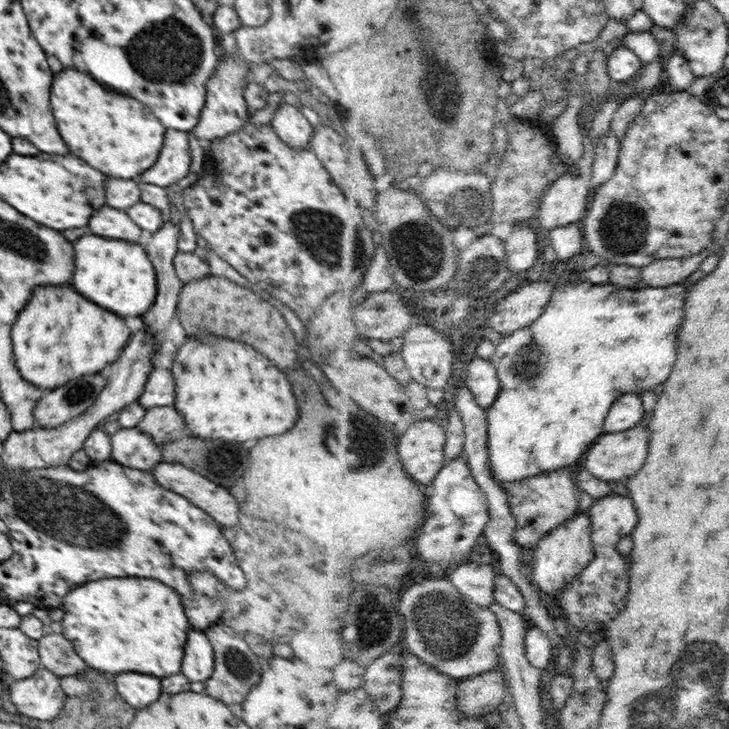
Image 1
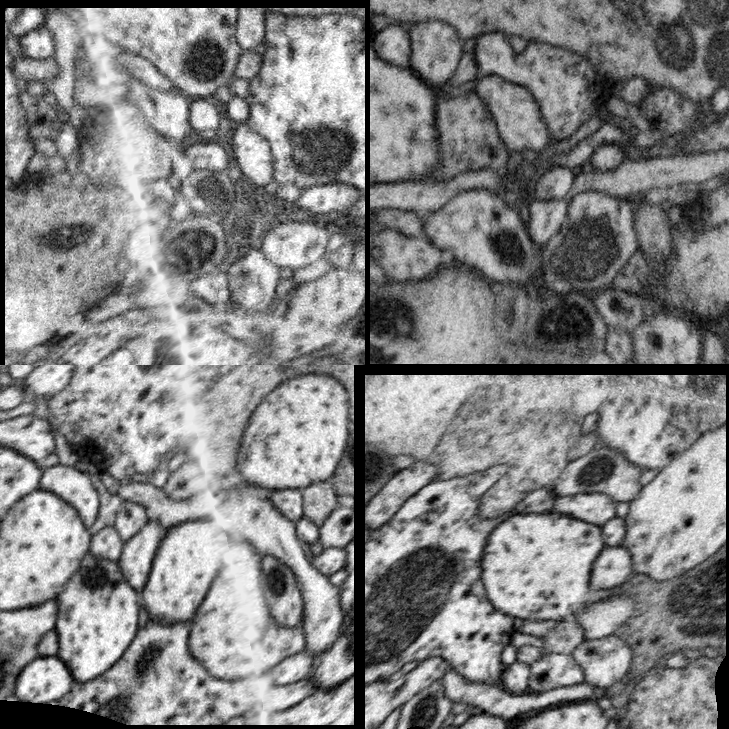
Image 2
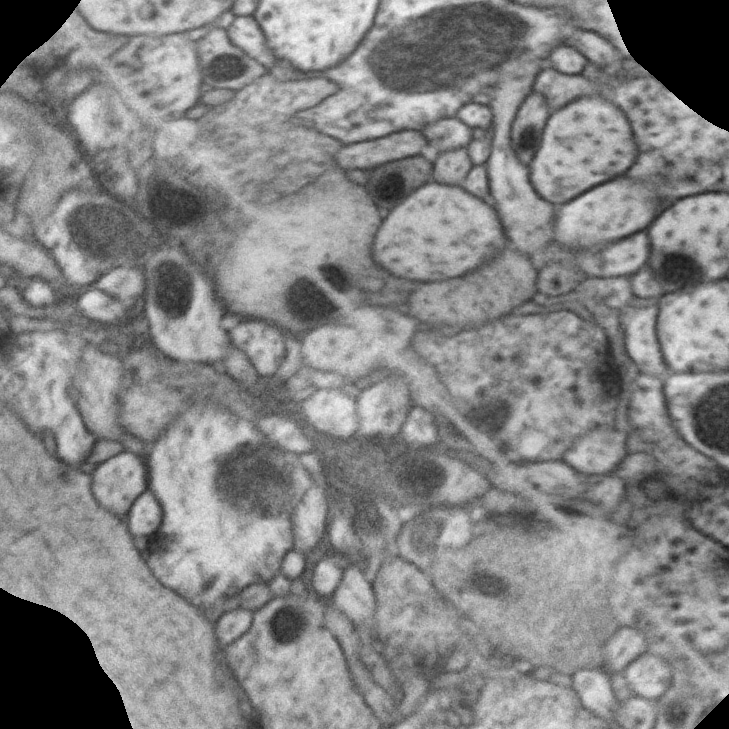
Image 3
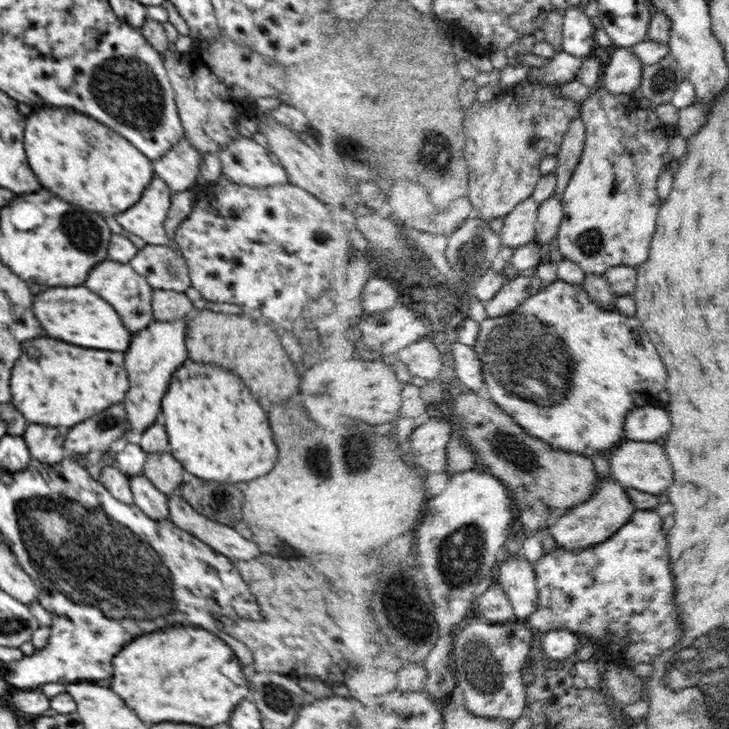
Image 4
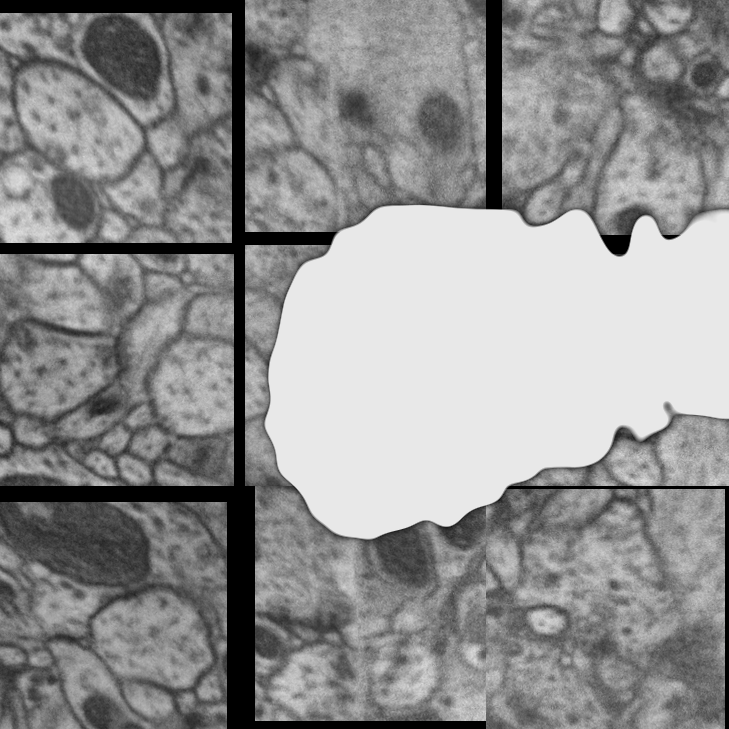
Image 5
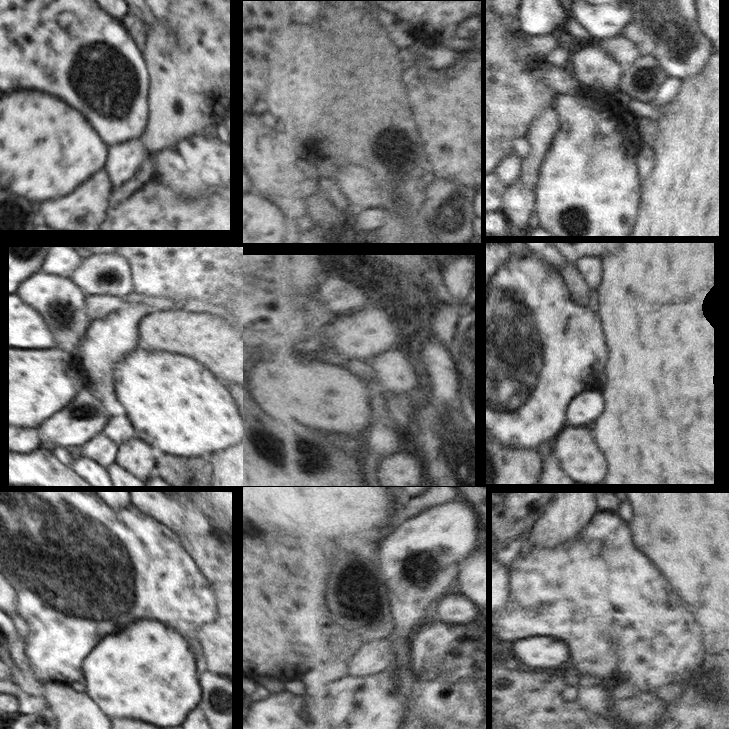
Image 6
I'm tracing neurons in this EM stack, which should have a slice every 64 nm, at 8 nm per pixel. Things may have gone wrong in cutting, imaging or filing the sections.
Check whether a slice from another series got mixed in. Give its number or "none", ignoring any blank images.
none

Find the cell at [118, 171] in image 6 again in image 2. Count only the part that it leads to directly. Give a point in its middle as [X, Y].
[30, 433]

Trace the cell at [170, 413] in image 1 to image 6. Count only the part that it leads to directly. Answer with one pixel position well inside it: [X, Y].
[138, 458]

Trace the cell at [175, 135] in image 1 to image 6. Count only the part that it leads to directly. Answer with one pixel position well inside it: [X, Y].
[85, 208]

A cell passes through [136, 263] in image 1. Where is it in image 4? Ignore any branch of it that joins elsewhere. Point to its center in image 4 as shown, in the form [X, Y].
[73, 314]

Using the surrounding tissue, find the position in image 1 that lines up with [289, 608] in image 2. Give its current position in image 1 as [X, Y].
[54, 408]

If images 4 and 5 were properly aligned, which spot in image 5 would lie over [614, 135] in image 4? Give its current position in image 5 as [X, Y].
[654, 120]

